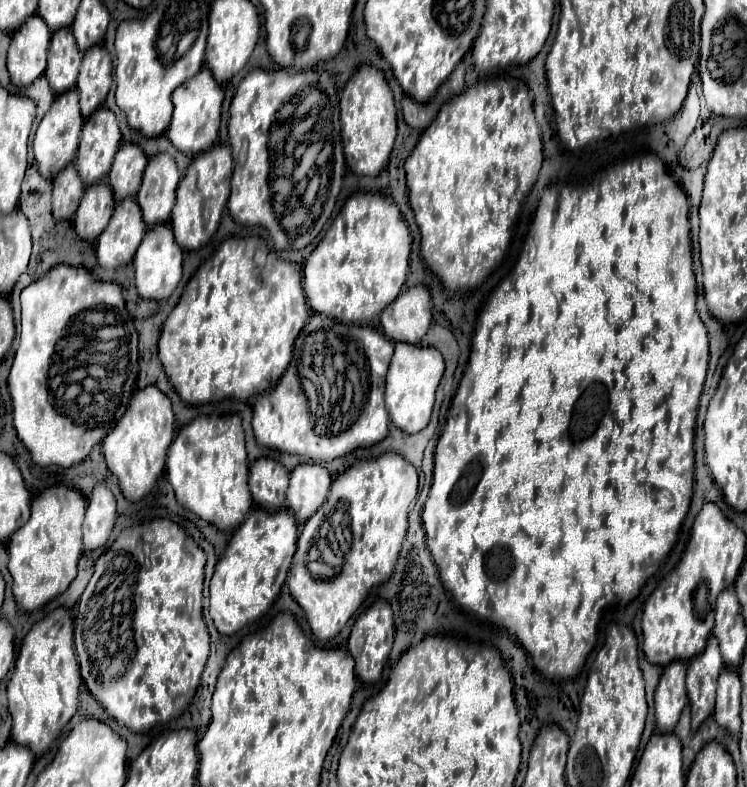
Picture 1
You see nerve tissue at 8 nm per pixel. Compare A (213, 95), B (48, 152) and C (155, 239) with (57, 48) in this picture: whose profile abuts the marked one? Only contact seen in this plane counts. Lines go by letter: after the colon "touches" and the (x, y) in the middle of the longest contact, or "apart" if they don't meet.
A: apart
B: touches (65, 91)
C: apart

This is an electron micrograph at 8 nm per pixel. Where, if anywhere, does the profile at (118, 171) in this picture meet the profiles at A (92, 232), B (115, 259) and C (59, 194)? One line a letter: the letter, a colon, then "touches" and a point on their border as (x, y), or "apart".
A: touches (112, 189)
B: touches (125, 197)
C: apart

